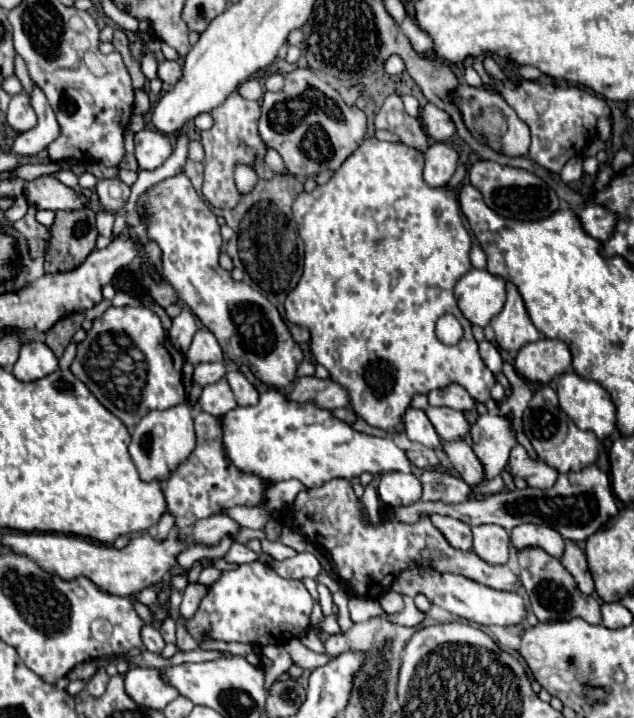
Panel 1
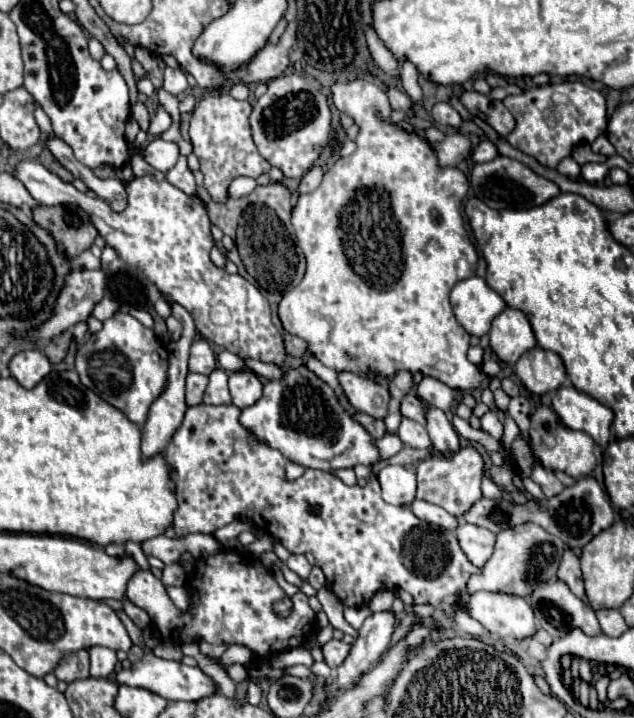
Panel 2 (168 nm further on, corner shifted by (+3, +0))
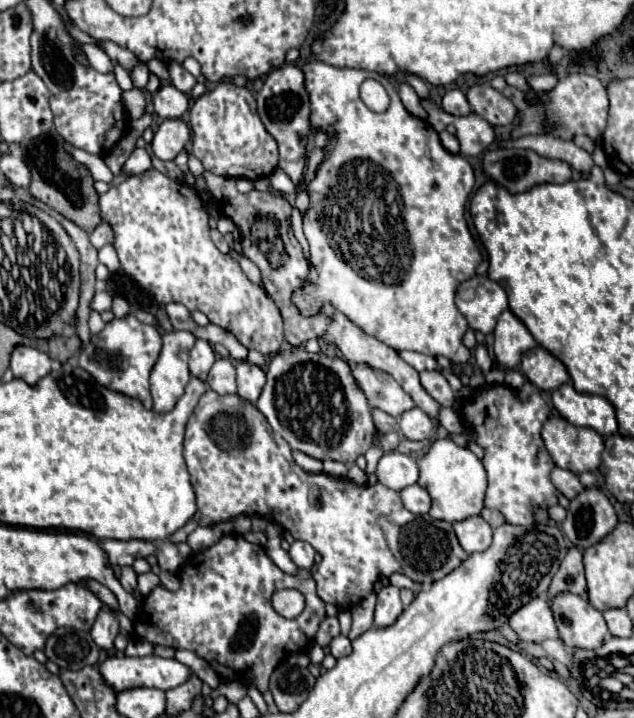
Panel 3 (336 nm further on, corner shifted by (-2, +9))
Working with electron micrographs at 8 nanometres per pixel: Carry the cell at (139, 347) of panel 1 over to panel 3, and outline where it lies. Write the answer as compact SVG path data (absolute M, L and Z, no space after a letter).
M129 315L125 319L113 319L105 325L105 329L91 339L87 347L79 353L79 367L85 369L89 375L95 377L97 383L111 391L131 393L133 399L139 399L147 409L153 407L151 393L149 393L149 371L155 365L155 359L161 351L161 337L159 333L137 317Z

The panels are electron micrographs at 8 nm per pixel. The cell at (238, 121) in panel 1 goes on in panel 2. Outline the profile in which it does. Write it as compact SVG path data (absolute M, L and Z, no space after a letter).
M214 94L202 98L190 120L190 140L194 146L194 154L200 160L200 170L204 174L204 188L208 190L210 198L218 204L226 204L228 184L236 176L250 176L258 178L260 174L270 170L270 164L260 156L252 142L252 134L248 118L252 106L250 102L234 100L230 94Z

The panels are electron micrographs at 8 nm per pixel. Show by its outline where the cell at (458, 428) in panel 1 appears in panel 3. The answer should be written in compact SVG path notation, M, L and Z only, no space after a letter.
M355 365L353 377L367 395L373 409L383 409L393 417L415 407L413 399L403 391L403 387L385 371L377 371L369 365Z

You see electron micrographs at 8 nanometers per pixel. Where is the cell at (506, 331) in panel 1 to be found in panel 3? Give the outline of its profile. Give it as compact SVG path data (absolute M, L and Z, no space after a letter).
M509 309L499 315L493 335L495 335L493 345L495 359L499 365L507 369L517 367L521 363L523 353L537 347L533 335L527 331L527 327L523 327L523 323L519 323L519 319L515 319L515 315L511 315Z

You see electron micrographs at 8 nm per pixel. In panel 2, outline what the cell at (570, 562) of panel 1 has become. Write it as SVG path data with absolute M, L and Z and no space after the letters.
M568 548L560 560L558 566L558 578L568 584L568 588L578 596L584 598L584 582L582 582L582 570L580 570L580 558Z

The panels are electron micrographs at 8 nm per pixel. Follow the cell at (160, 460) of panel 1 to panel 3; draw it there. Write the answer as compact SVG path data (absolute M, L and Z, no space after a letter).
M171 331L165 332L162 339L163 349L151 369L153 409L159 413L171 411L175 407L191 379L187 363L195 335L189 331Z

